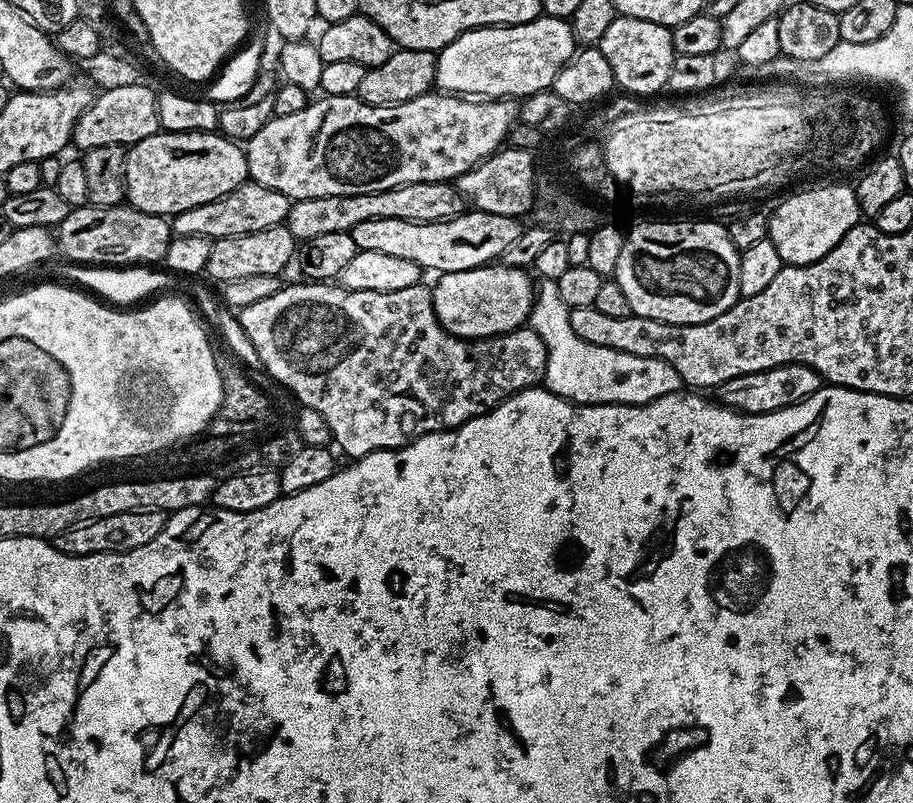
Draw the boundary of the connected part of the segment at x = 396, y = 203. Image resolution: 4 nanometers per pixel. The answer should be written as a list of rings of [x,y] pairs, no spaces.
[[[439,180],[438,182],[414,182],[370,194],[298,200],[289,207],[286,223],[296,241],[303,242],[310,238],[318,238],[318,234],[351,232],[354,226],[358,226],[358,222],[366,222],[370,218],[402,218],[406,222],[429,224],[460,216],[465,210],[464,195],[455,183]]]

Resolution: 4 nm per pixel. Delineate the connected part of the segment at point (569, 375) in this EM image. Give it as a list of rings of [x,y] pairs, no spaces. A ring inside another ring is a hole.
[[[555,283],[541,285],[532,307],[530,327],[548,347],[548,365],[543,378],[548,391],[574,404],[645,404],[681,391],[680,375],[670,362],[594,346],[578,338],[570,324],[570,309],[557,292]]]

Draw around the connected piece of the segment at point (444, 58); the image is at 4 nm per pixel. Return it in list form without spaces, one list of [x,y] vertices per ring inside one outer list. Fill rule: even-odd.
[[[541,14],[534,22],[518,26],[475,28],[440,49],[435,87],[465,98],[525,98],[551,89],[556,75],[577,51],[571,23],[553,16]]]

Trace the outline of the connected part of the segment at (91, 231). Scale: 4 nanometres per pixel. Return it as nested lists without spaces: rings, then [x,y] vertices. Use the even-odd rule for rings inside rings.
[[[124,204],[109,208],[73,208],[54,232],[59,255],[81,266],[156,266],[174,238],[172,221]]]

